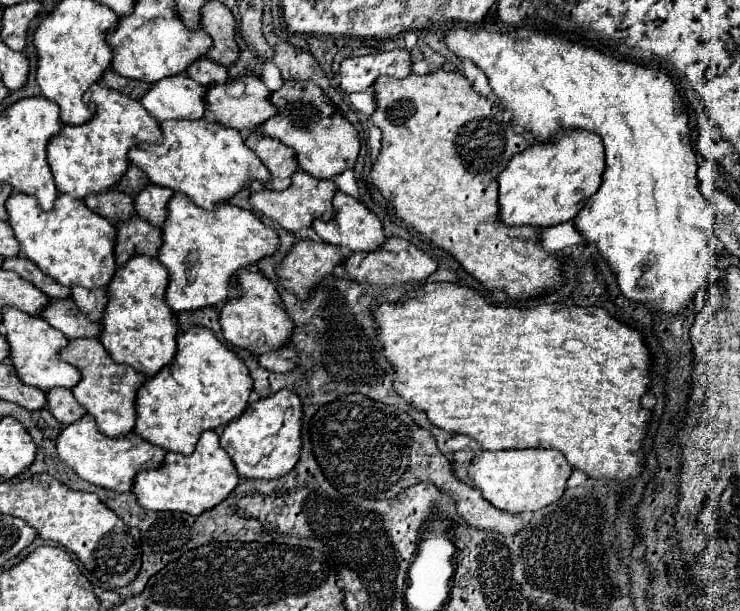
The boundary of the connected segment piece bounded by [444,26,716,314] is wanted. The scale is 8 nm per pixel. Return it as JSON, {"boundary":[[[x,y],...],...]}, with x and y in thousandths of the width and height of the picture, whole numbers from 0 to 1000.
{"boundary":[[[619,43],[600,56],[600,69],[616,92],[638,98],[657,118],[665,151],[692,180],[692,196],[724,223],[724,232],[743,226],[754,209],[770,206],[795,209],[814,223],[819,242],[814,301],[808,314],[795,324],[786,347],[776,357],[776,367],[792,396],[803,396],[822,426],[849,491],[873,494],[886,507],[916,514],[935,498],[946,471],[957,471],[968,439],[962,435],[965,344],[957,340],[949,314],[943,314],[943,265],[932,239],[930,187],[905,124],[889,111],[846,101],[716,43],[703,43],[692,52],[632,49]]]}

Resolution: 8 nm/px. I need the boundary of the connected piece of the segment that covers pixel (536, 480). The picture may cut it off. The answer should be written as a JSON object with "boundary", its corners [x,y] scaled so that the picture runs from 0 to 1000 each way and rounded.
{"boundary":[[[716,733],[716,736],[676,736],[676,740],[651,740],[635,759],[635,782],[641,795],[654,809],[654,815],[689,841],[724,838],[746,822],[751,822],[762,802],[765,786],[773,776],[773,763],[754,736]]]}

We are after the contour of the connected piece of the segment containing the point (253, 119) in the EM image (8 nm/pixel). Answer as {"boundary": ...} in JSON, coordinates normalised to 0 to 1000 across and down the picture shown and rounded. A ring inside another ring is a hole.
{"boundary":[[[332,124],[332,154],[327,160],[314,160],[305,154],[303,141],[289,137],[281,144],[278,167],[281,183],[292,200],[327,219],[343,216],[365,190],[376,187],[376,177],[365,167],[365,147],[349,124]]]}

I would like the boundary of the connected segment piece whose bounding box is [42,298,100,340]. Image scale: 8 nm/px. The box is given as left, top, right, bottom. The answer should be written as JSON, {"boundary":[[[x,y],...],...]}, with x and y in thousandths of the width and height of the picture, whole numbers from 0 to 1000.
{"boundary":[[[68,491],[68,498],[57,507],[57,520],[68,527],[76,540],[86,543],[89,553],[132,553],[132,527],[116,524],[100,498],[100,491]]]}

